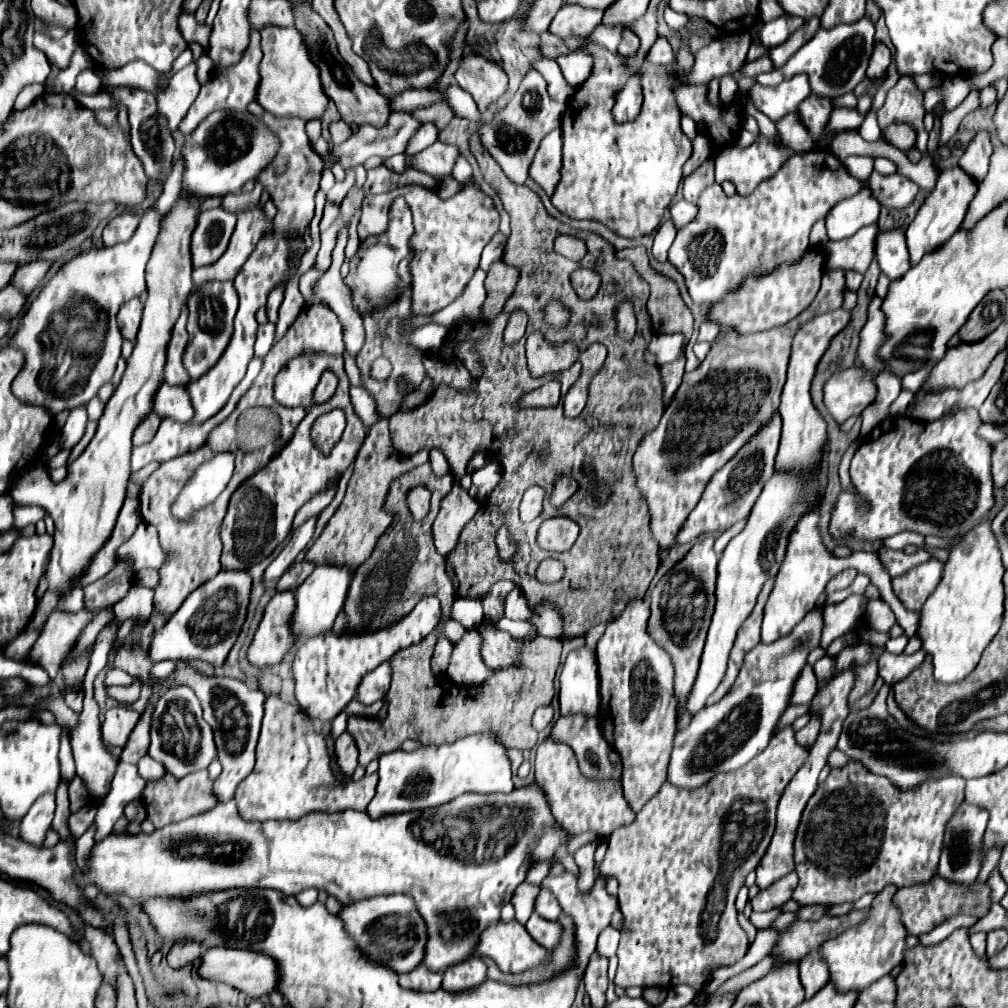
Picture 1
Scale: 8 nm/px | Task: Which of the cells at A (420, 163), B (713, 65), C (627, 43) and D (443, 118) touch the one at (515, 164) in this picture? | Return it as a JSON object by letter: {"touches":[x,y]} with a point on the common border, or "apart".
{"A":"apart","B":{"touches":[562,117]},"C":"apart","D":"apart"}

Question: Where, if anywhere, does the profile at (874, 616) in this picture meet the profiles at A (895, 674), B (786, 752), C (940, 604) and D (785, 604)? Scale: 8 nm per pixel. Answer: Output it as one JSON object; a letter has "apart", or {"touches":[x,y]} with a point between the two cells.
{"A":"apart","B":"apart","C":"apart","D":{"touches":[890,608]}}

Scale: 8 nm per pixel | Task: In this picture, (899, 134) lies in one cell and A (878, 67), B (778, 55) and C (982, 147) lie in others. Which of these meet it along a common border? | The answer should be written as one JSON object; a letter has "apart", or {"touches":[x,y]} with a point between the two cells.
{"A":"apart","B":"apart","C":"apart"}

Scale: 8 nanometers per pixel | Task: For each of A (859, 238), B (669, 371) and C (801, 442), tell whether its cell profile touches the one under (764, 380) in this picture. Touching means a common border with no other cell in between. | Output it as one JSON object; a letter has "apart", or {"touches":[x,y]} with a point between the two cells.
{"A":{"touches":[837,268]},"B":{"touches":[675,390]},"C":{"touches":[801,326]}}

